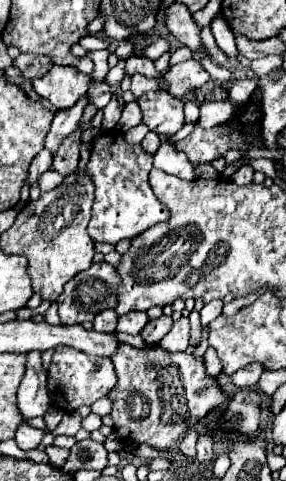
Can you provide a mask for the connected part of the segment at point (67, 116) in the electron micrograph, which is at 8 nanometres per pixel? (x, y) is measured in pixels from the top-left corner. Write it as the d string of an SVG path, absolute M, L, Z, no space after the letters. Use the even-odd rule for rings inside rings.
M82 98L72 108L56 112L52 126L50 126L50 132L46 136L46 142L44 142L46 150L50 150L54 154L58 150L58 144L62 144L60 140L64 140L70 132L74 132L78 128L78 122L80 122L80 116L82 116L82 110L86 104L88 104L88 98Z

